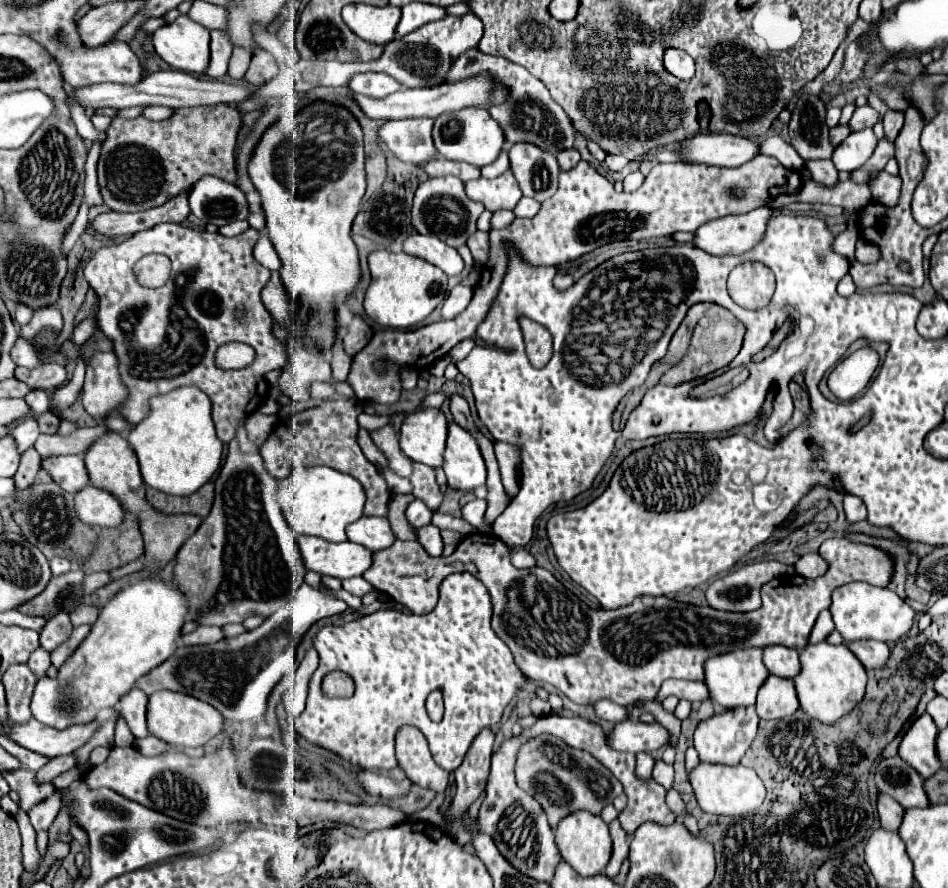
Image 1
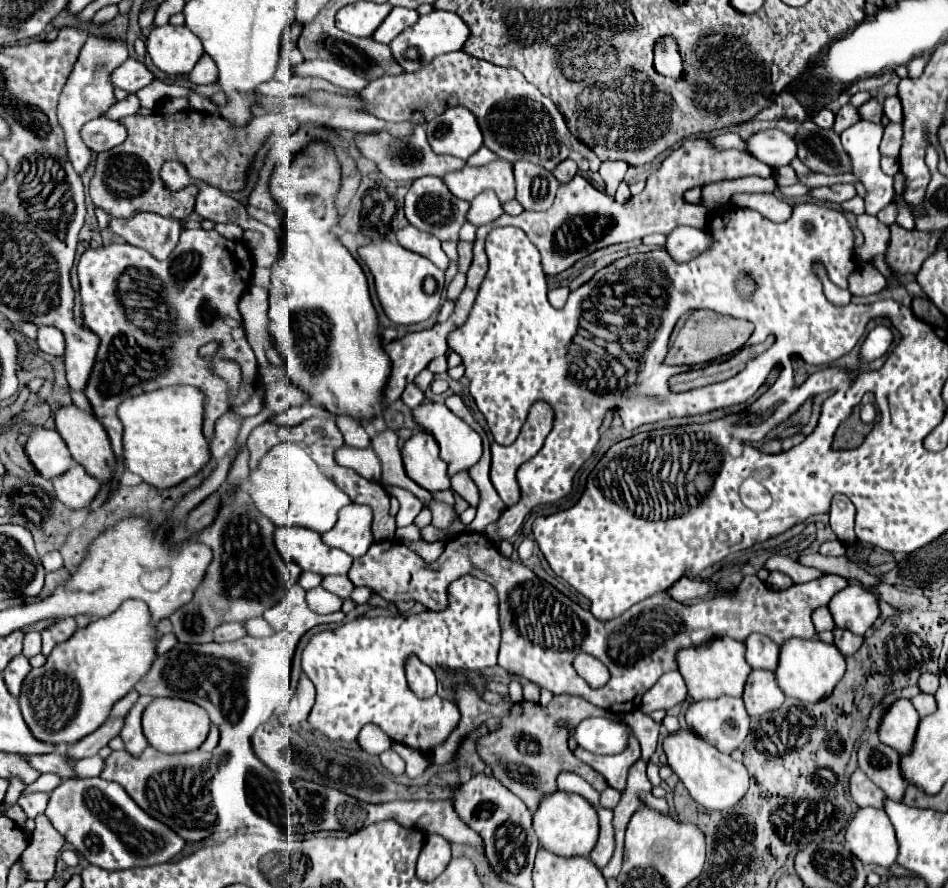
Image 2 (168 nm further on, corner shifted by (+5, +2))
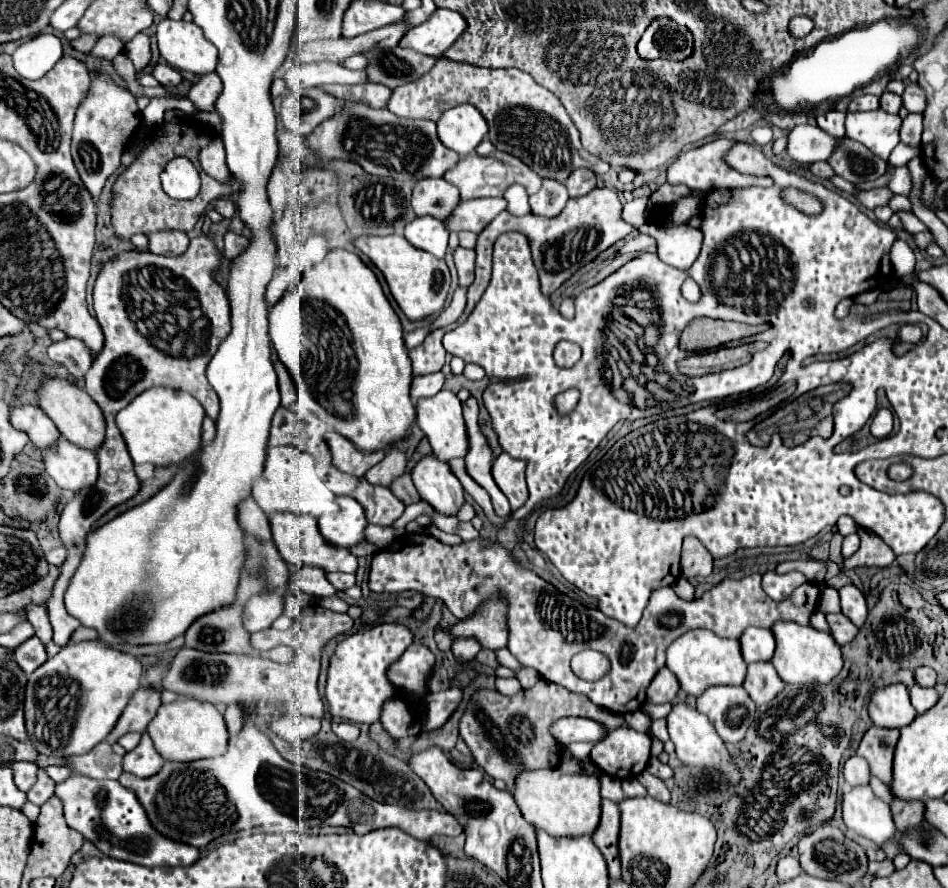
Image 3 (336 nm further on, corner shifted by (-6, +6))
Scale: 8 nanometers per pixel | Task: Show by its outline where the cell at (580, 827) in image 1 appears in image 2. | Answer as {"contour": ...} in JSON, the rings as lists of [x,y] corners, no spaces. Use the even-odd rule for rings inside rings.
{"contour":[[[556,790],[556,792],[544,794],[538,808],[532,812],[532,824],[534,824],[540,846],[566,858],[576,856],[576,854],[588,856],[592,850],[592,844],[596,844],[596,838],[598,838],[596,810],[586,798],[582,798],[580,794],[572,794],[572,792]]]}

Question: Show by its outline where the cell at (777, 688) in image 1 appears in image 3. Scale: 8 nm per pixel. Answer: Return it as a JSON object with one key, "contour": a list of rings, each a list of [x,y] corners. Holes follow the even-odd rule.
{"contour":[[[753,662],[749,664],[747,678],[743,682],[743,688],[751,696],[751,700],[761,706],[771,702],[779,690],[783,690],[785,682],[779,678],[777,670],[771,666],[771,662]]]}

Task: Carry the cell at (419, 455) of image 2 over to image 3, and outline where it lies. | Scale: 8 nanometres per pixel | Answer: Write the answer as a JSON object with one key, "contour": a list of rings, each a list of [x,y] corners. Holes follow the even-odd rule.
{"contour":[[[423,456],[413,466],[411,478],[419,496],[443,514],[457,514],[465,502],[465,490],[459,478],[451,472],[447,462],[441,462],[435,456]]]}

